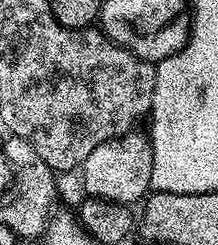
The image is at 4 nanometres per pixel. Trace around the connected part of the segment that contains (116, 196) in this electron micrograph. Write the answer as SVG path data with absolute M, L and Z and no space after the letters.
M129 132L112 138L108 142L98 144L90 156L86 156L83 166L79 167L80 182L84 185L84 194L89 198L101 198L107 202L122 202L125 204L139 203L152 190L152 169L154 156L152 155L152 139L147 133L136 134Z

